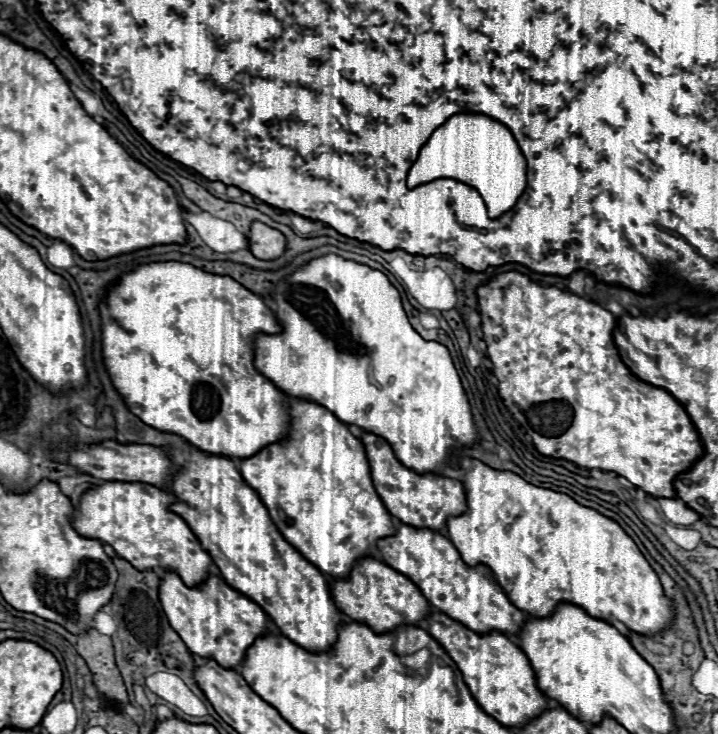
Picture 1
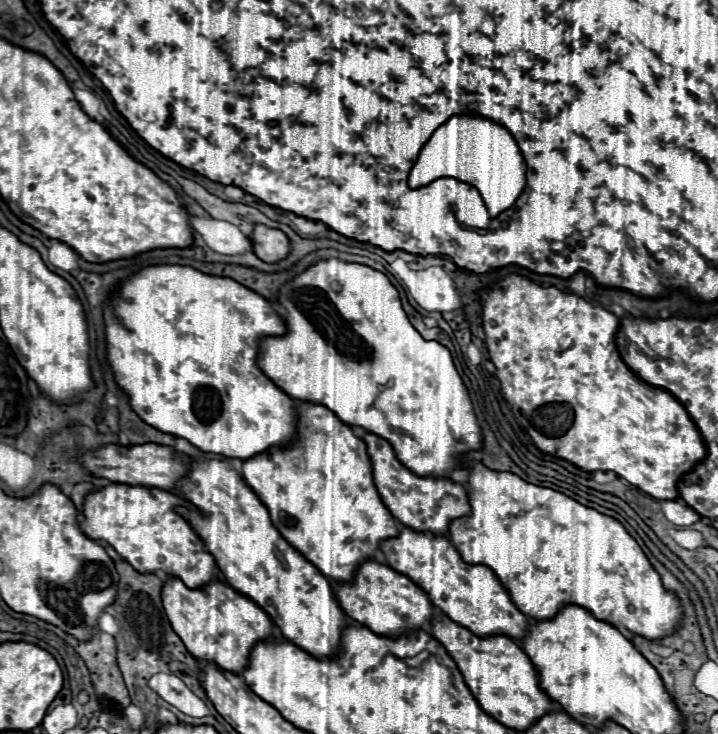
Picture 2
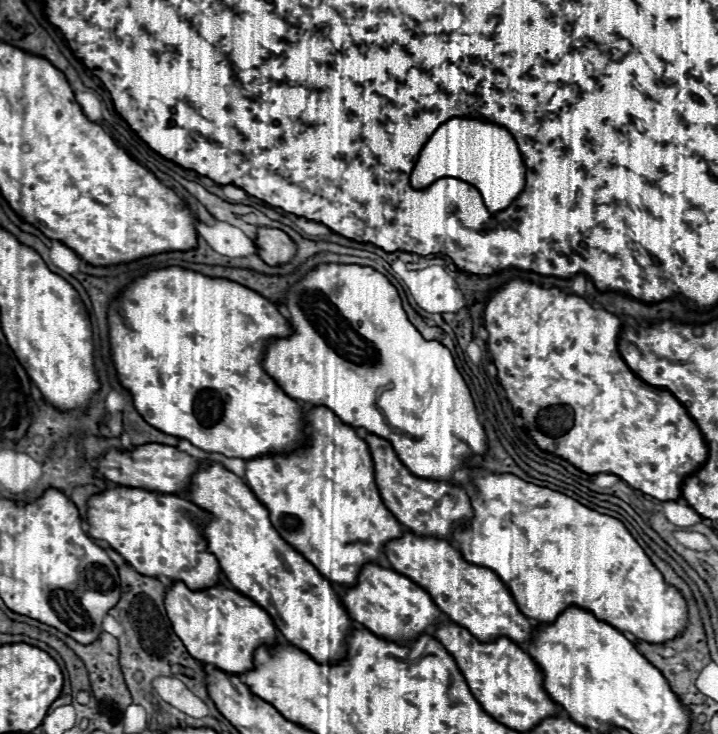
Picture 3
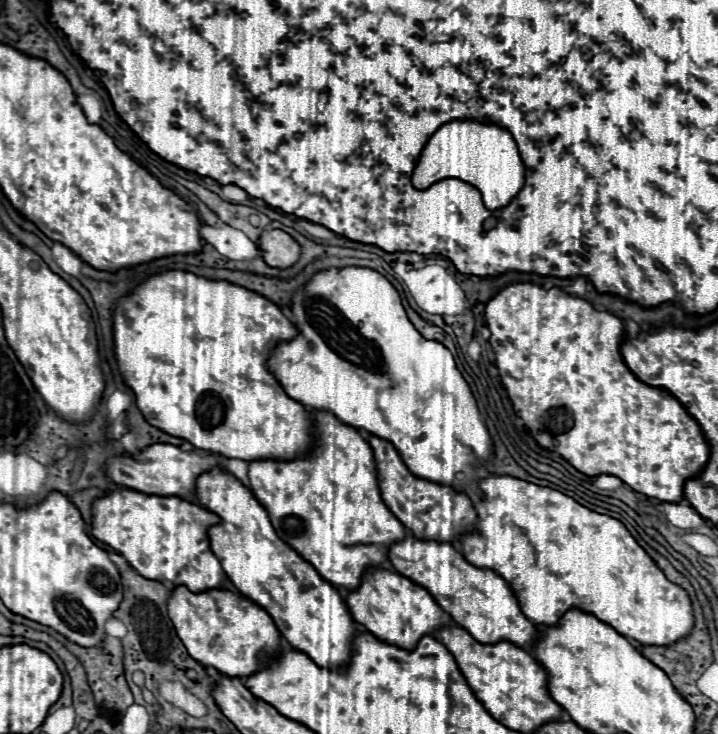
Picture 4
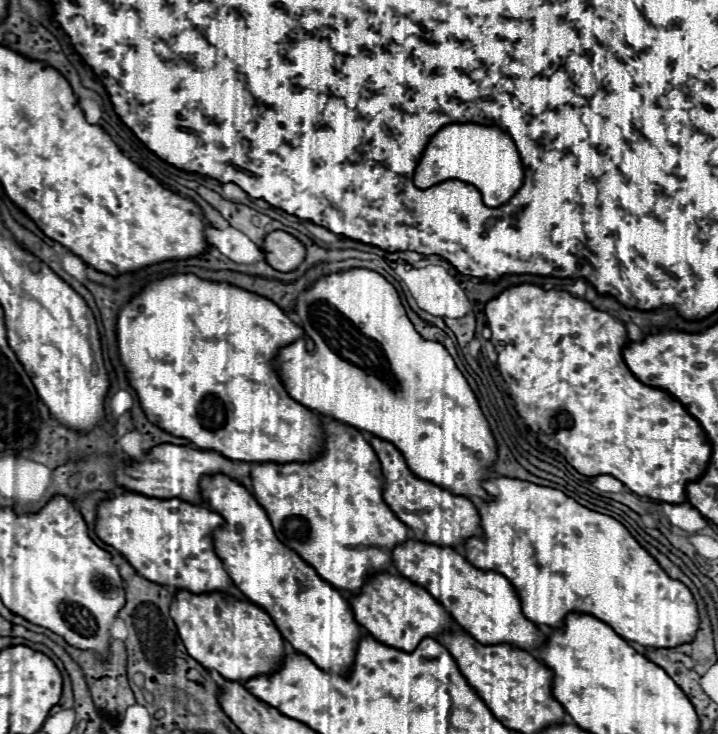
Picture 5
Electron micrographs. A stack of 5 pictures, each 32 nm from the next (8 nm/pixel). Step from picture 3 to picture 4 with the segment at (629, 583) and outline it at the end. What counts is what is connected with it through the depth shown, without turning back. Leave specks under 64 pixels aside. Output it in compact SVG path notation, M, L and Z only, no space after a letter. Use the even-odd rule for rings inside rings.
M488 476L480 480L484 498L474 504L478 512L476 532L460 536L464 558L484 570L500 574L514 590L520 608L536 624L556 626L568 610L582 610L610 624L618 634L634 638L640 644L674 644L694 628L694 608L688 592L666 580L664 572L632 538L616 518L592 512L570 496L542 488L512 476Z

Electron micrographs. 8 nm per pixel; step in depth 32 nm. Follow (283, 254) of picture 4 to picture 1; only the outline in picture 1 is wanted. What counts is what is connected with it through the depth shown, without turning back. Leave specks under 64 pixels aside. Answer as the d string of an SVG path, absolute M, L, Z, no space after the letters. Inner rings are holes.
M252 222L248 242L250 242L252 254L260 260L276 260L286 250L284 234L276 228L268 228L262 222Z

